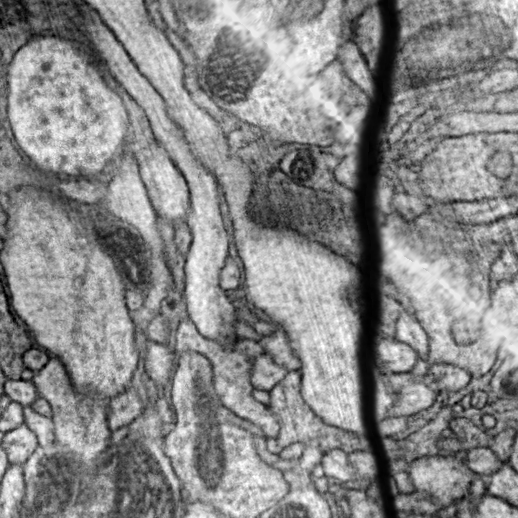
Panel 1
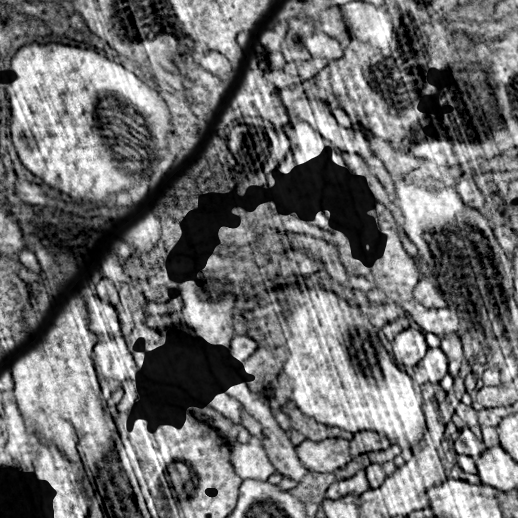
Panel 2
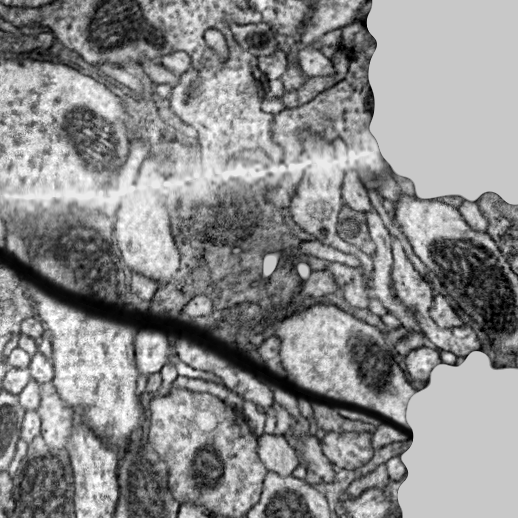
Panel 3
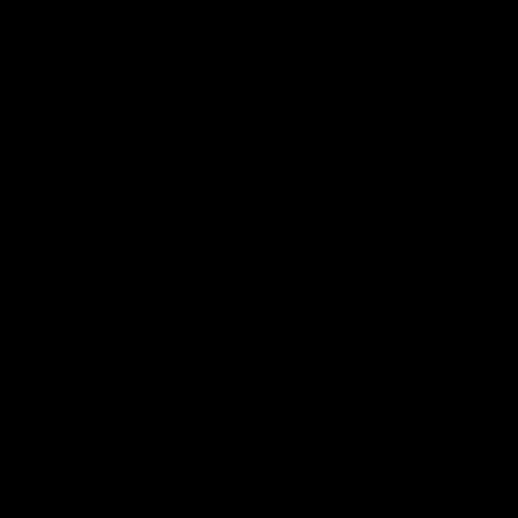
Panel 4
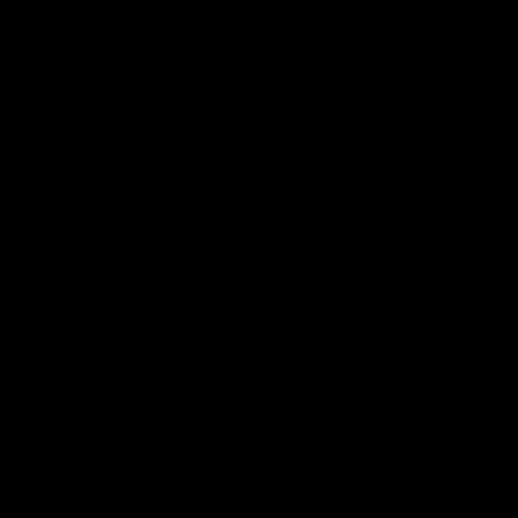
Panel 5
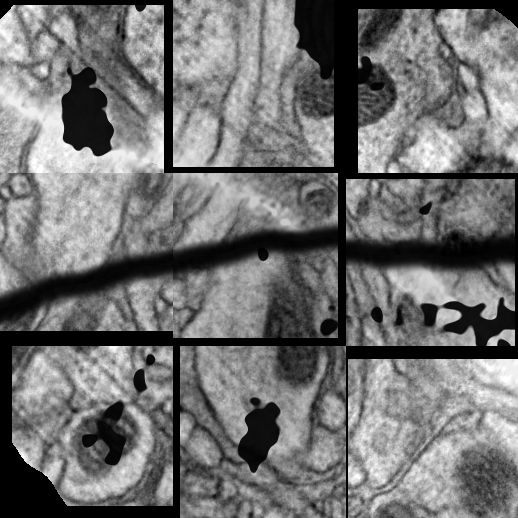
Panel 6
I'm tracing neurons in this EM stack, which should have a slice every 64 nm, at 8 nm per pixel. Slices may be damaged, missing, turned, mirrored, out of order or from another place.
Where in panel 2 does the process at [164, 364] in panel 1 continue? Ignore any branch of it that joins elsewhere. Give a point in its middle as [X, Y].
[101, 316]

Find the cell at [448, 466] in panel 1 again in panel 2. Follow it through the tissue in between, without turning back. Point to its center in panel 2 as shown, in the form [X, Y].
[402, 493]

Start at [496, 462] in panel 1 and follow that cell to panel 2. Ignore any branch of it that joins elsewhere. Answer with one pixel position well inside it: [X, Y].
[470, 444]

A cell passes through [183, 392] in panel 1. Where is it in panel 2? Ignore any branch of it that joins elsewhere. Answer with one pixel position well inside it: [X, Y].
[181, 471]

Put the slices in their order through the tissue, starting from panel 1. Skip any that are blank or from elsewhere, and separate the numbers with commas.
1, 6, 3, 2

